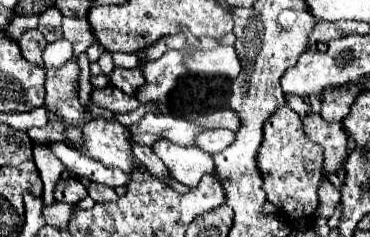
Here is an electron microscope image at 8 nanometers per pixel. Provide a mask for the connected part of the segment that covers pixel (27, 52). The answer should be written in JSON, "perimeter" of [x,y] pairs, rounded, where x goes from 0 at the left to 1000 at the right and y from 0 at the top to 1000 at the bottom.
{"perimeter":[[[89,122],[89,131],[73,131],[57,173],[51,173],[51,198],[57,198],[57,224],[62,241],[84,266],[84,274],[100,274],[100,283],[116,283],[116,207],[122,207],[127,173],[116,165],[116,139]]]}

